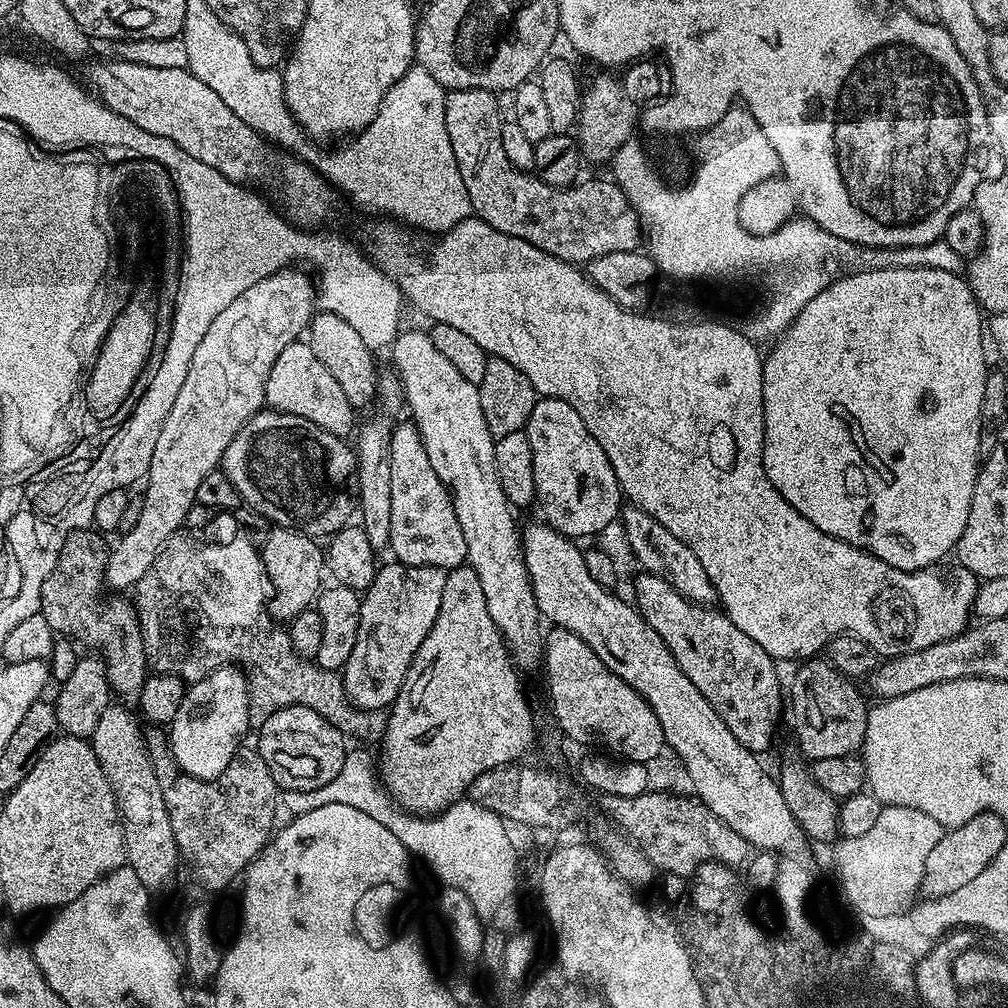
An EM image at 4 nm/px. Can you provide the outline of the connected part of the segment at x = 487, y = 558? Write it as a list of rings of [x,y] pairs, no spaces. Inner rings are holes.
[[[401,331],[390,345],[391,352],[391,367],[399,376],[404,389],[404,404],[408,412],[412,411],[411,423],[420,431],[420,437],[426,446],[426,458],[430,458],[434,474],[442,478],[452,495],[454,514],[458,514],[458,526],[462,526],[462,538],[466,538],[466,564],[478,574],[478,582],[482,582],[482,592],[486,594],[486,608],[490,610],[490,618],[494,618],[494,624],[504,635],[504,644],[511,652],[517,669],[525,670],[524,668],[532,668],[535,664],[537,667],[544,654],[546,636],[543,631],[540,633],[542,617],[526,570],[522,528],[521,525],[516,525],[517,513],[513,505],[508,503],[506,494],[502,494],[502,482],[498,482],[496,440],[486,426],[486,418],[482,414],[480,389],[474,382],[466,382],[466,378],[462,378],[462,373],[439,352],[438,346],[434,346],[427,331]]]

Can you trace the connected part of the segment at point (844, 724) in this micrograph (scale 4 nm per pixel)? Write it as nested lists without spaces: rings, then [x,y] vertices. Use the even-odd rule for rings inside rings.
[[[809,658],[797,668],[800,669],[792,680],[790,708],[792,704],[792,728],[796,731],[796,740],[800,743],[801,750],[805,752],[803,755],[813,761],[859,753],[864,747],[869,705],[864,704],[863,694],[852,685],[855,683],[849,677],[843,676],[827,658]]]

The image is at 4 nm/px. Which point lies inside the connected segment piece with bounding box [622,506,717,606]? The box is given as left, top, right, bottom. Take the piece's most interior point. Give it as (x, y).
(662, 554)

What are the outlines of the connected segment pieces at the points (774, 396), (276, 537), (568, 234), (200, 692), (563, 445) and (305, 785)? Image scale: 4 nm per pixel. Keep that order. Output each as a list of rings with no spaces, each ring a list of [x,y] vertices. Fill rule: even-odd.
[[[870,268],[866,272],[853,272],[851,276],[841,276],[839,280],[833,280],[830,286],[826,286],[826,290],[822,290],[822,294],[814,294],[814,298],[810,298],[810,302],[806,302],[806,306],[802,306],[802,310],[794,318],[792,325],[771,345],[771,348],[773,347],[772,353],[767,353],[764,356],[764,373],[762,374],[764,469],[774,486],[774,490],[778,490],[782,494],[782,498],[786,498],[786,502],[790,502],[790,506],[794,506],[794,510],[798,510],[798,514],[802,514],[802,518],[814,522],[814,526],[818,526],[818,530],[822,530],[839,540],[845,540],[850,546],[860,548],[863,552],[876,556],[882,562],[894,566],[898,570],[913,572],[914,570],[922,570],[931,564],[941,563],[947,557],[944,555],[947,552],[949,555],[955,549],[958,538],[962,538],[962,530],[966,530],[966,518],[970,518],[970,502],[974,498],[976,476],[982,467],[980,411],[982,410],[982,394],[986,390],[986,378],[990,371],[990,365],[984,361],[986,324],[983,319],[980,321],[980,316],[982,317],[982,309],[976,303],[967,279],[963,275],[937,268],[887,268],[886,270]]]
[[[273,527],[262,546],[264,576],[272,583],[266,607],[273,620],[290,622],[307,608],[313,607],[322,591],[320,579],[326,576],[326,552],[311,536],[303,536],[289,528]]]
[[[477,88],[449,91],[443,97],[444,135],[450,138],[450,146],[458,162],[458,174],[462,174],[462,182],[466,182],[466,194],[470,194],[473,213],[494,226],[494,230],[522,238],[522,242],[530,242],[530,246],[538,246],[538,250],[546,250],[546,254],[567,264],[586,266],[594,258],[602,258],[602,254],[614,254],[618,250],[637,251],[642,244],[640,215],[623,190],[616,185],[615,179],[584,178],[570,188],[555,188],[546,182],[530,178],[529,173],[515,168],[510,158],[506,158],[506,150],[502,150],[502,117],[500,104],[496,100],[499,100],[497,93]]]
[[[225,666],[187,685],[182,706],[178,706],[166,735],[181,772],[199,780],[213,780],[230,766],[248,731],[248,677],[239,667]]]
[[[537,399],[526,431],[534,462],[535,503],[544,511],[546,523],[569,538],[596,536],[615,520],[617,523],[622,512],[620,483],[606,450],[586,430],[578,410],[561,400]]]
[[[304,704],[279,708],[277,712],[266,718],[264,724],[259,725],[258,732],[260,732],[260,744],[258,743],[260,757],[266,762],[266,766],[270,766],[270,774],[274,774],[276,783],[281,789],[290,791],[316,790],[333,781],[342,770],[346,755],[344,733],[339,732],[330,722],[326,722],[326,718],[322,718],[322,714],[310,710]]]

